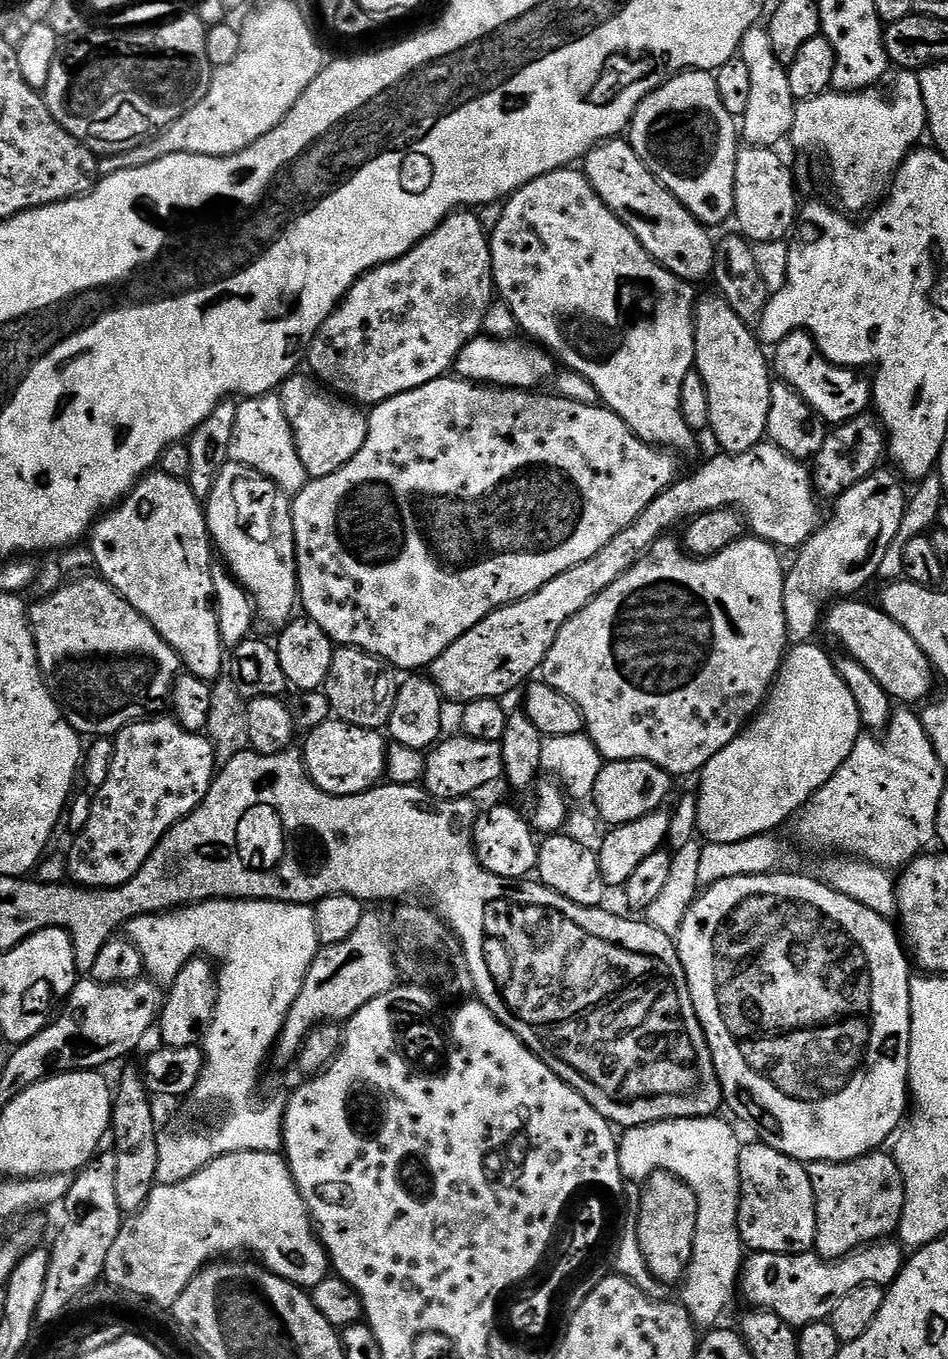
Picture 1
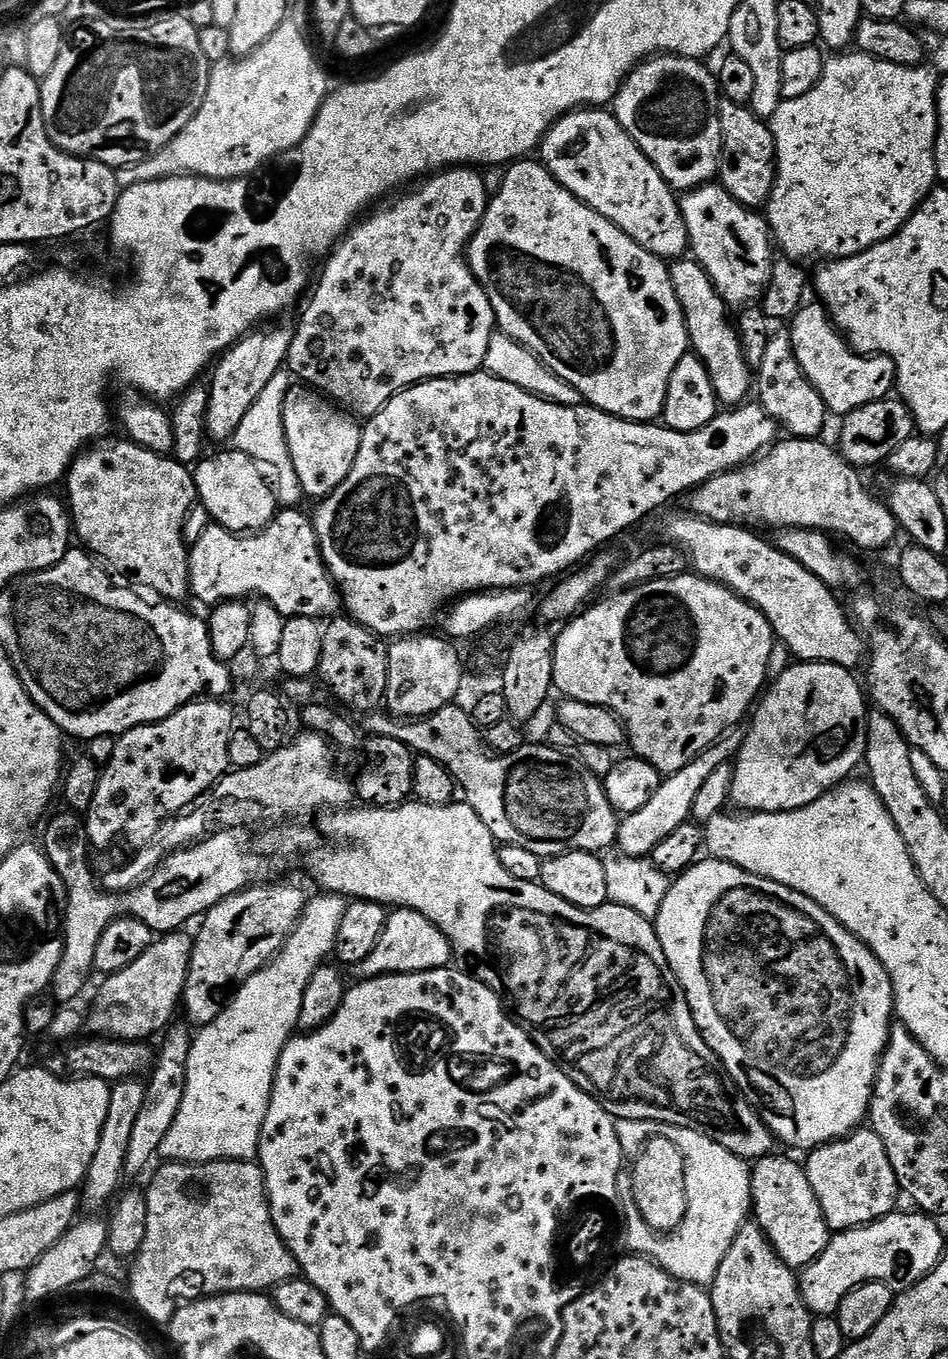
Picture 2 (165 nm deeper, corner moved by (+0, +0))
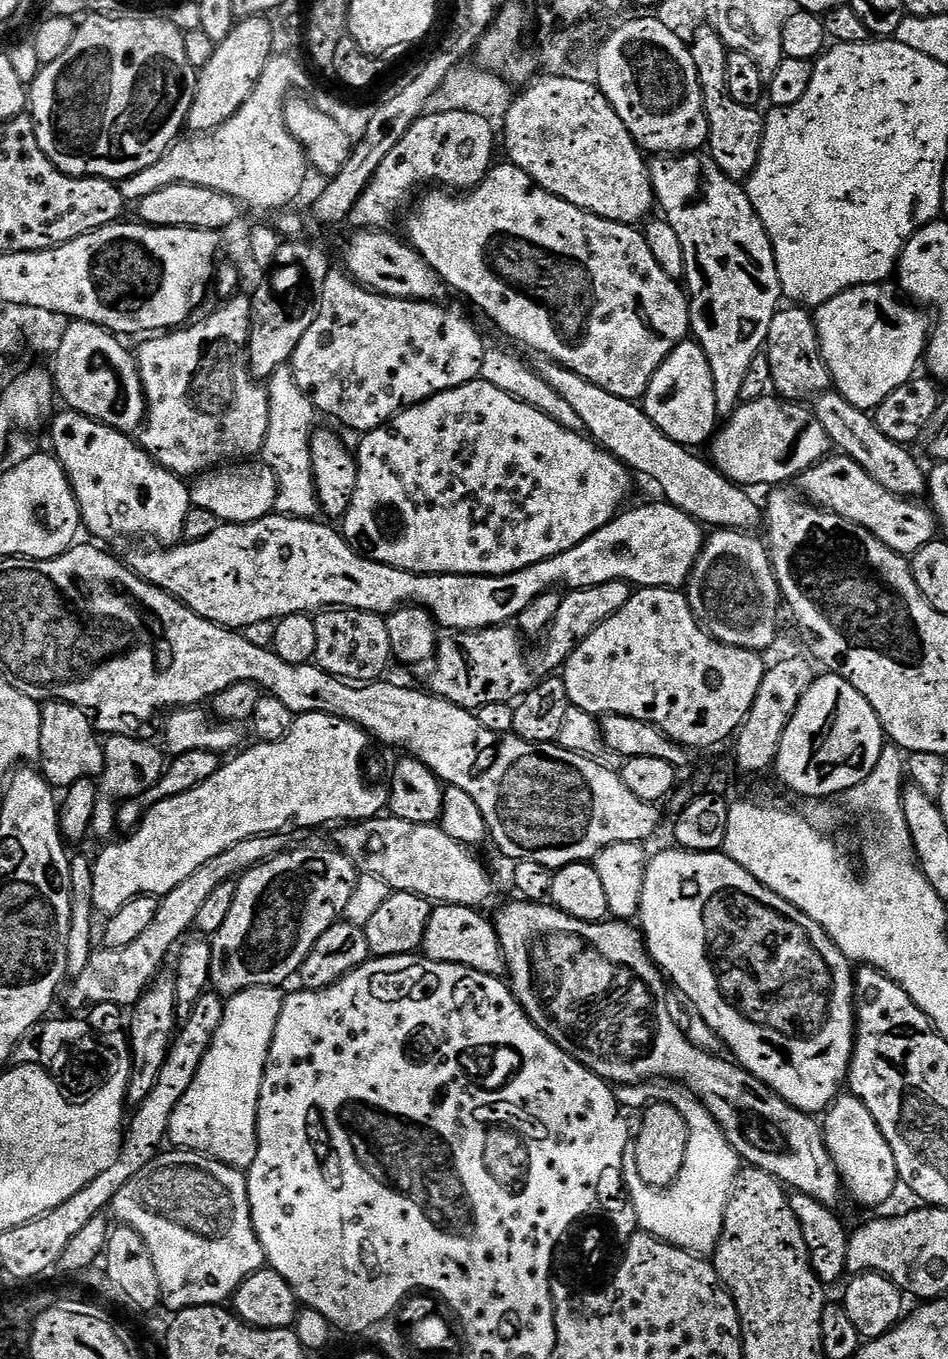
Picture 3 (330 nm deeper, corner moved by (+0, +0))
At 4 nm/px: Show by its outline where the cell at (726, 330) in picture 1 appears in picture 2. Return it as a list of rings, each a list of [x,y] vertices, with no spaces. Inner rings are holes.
[[[695,258],[671,261],[668,273],[674,294],[678,294],[678,302],[682,306],[691,351],[706,366],[717,401],[724,406],[743,405],[753,391],[754,372],[744,357],[737,325],[728,317],[728,305],[718,294],[710,274],[706,274],[706,270]]]

